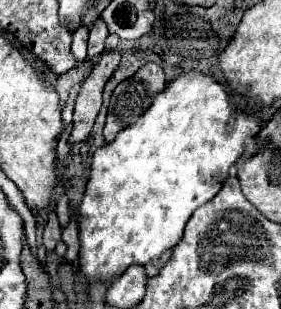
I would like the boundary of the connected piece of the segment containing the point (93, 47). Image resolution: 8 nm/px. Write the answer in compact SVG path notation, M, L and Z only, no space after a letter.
M97 17L95 25L89 31L89 57L95 59L105 49L105 39L109 35L109 29L101 17Z

